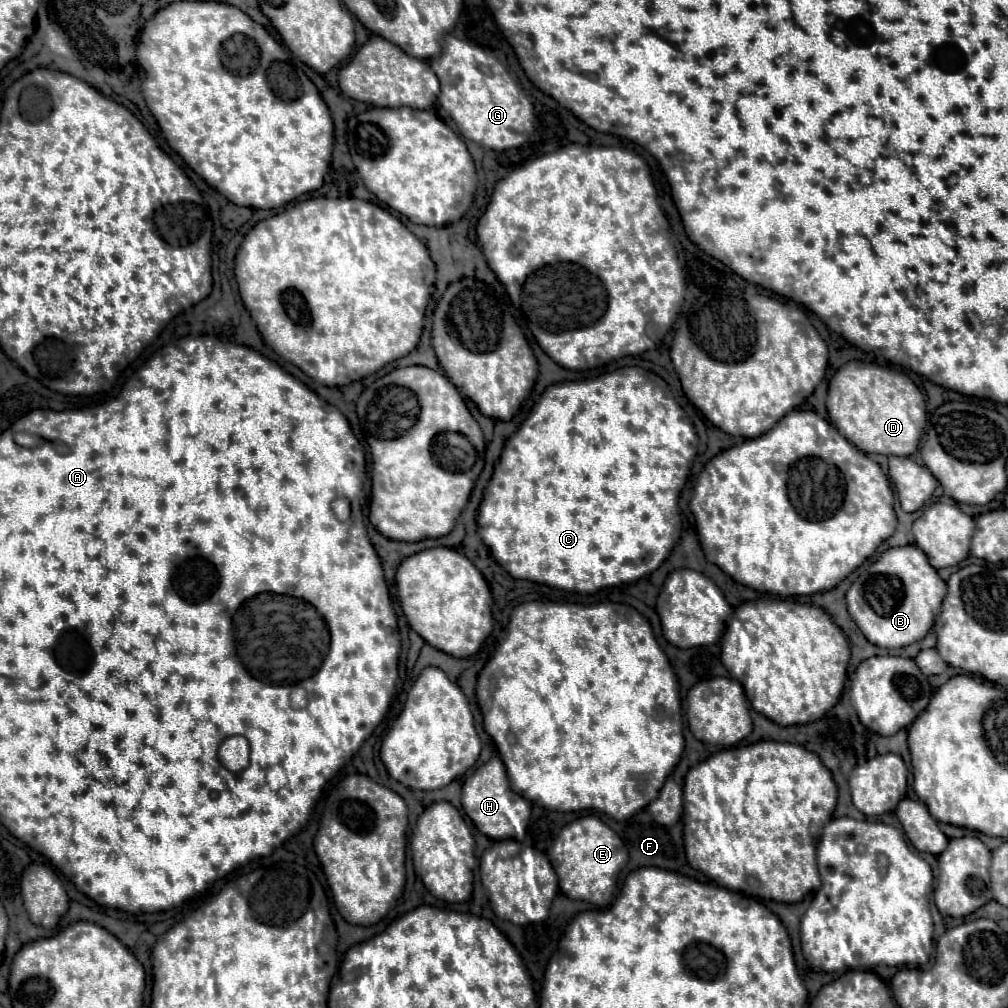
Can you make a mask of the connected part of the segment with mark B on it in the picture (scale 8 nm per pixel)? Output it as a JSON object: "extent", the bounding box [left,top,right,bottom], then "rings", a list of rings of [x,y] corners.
{"extent":[847,547,947,649],"rings":[[[893,547],[851,585],[847,591],[847,611],[869,643],[885,649],[899,649],[921,641],[931,631],[945,591],[947,583],[929,565],[919,547]]]}

